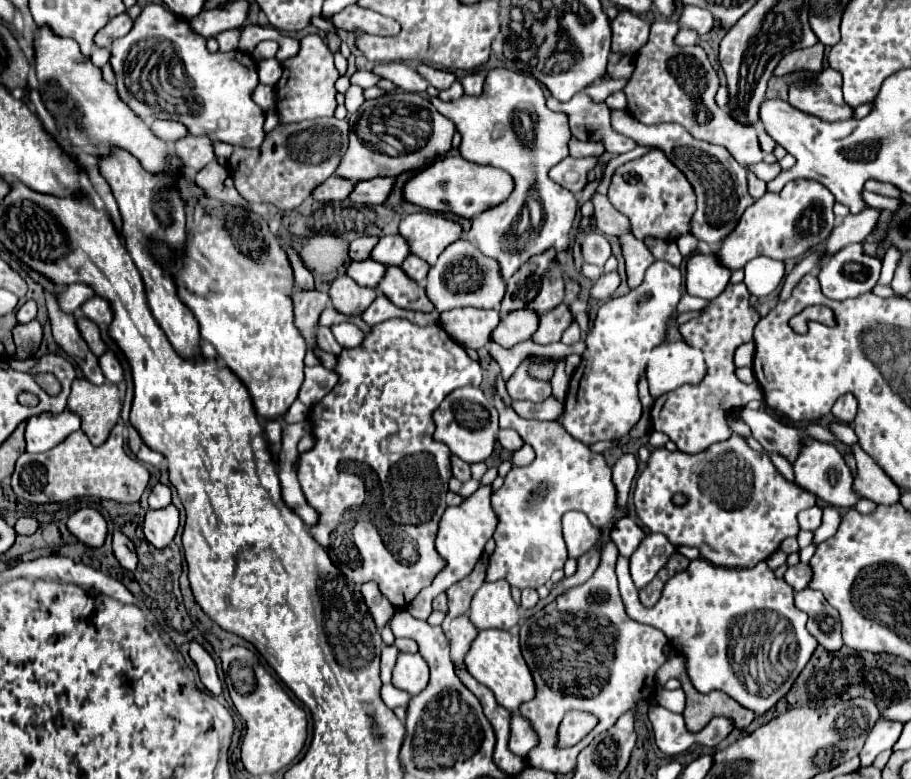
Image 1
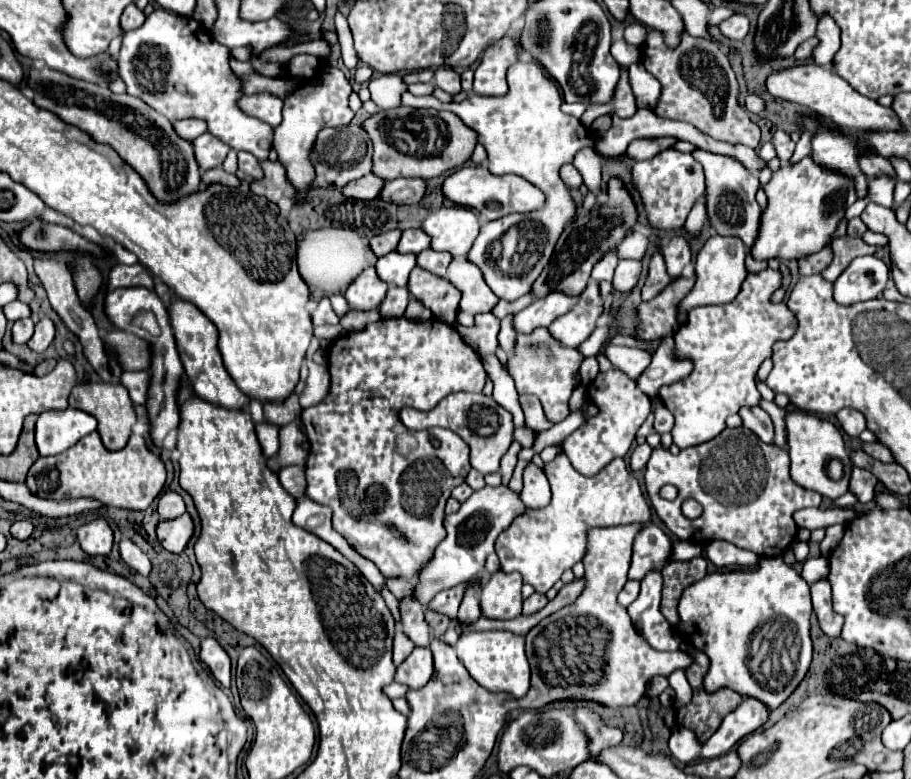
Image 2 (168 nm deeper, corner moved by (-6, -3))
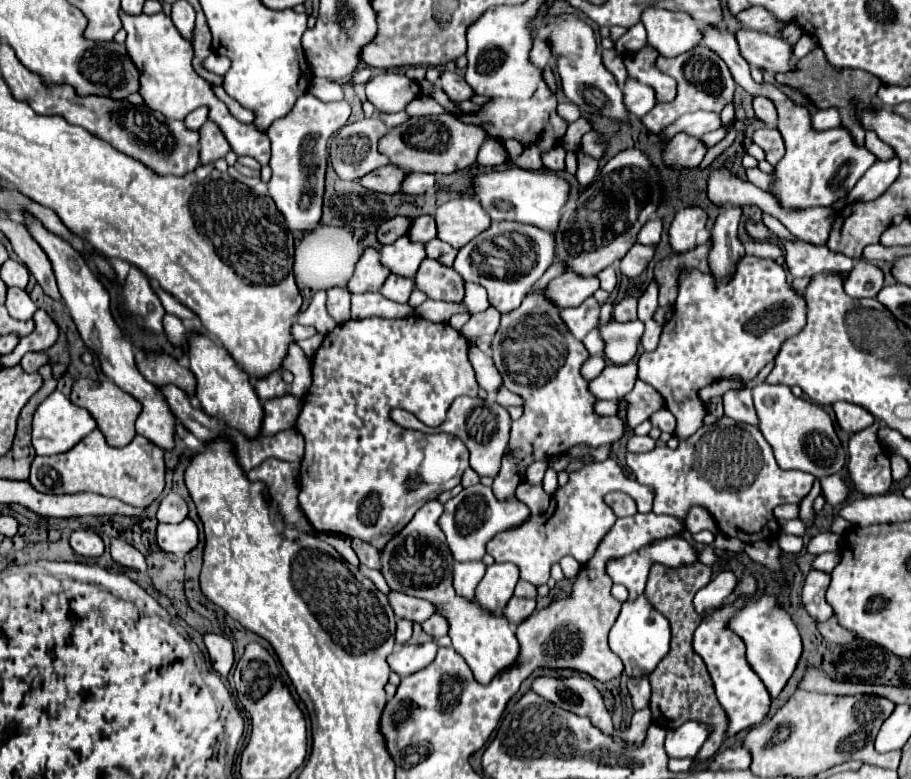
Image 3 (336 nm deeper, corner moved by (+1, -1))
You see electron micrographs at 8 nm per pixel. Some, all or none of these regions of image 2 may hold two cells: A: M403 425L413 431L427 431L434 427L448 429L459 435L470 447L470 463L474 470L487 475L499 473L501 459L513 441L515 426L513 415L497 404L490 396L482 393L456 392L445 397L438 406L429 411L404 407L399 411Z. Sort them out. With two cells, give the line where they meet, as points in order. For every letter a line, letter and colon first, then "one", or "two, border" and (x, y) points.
A: one

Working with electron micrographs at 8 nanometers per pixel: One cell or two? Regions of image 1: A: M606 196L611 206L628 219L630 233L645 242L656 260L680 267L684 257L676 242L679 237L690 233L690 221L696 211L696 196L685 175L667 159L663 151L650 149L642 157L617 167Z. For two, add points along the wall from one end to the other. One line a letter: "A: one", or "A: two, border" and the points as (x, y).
A: two, border (644, 241), (648, 237), (676, 241)

